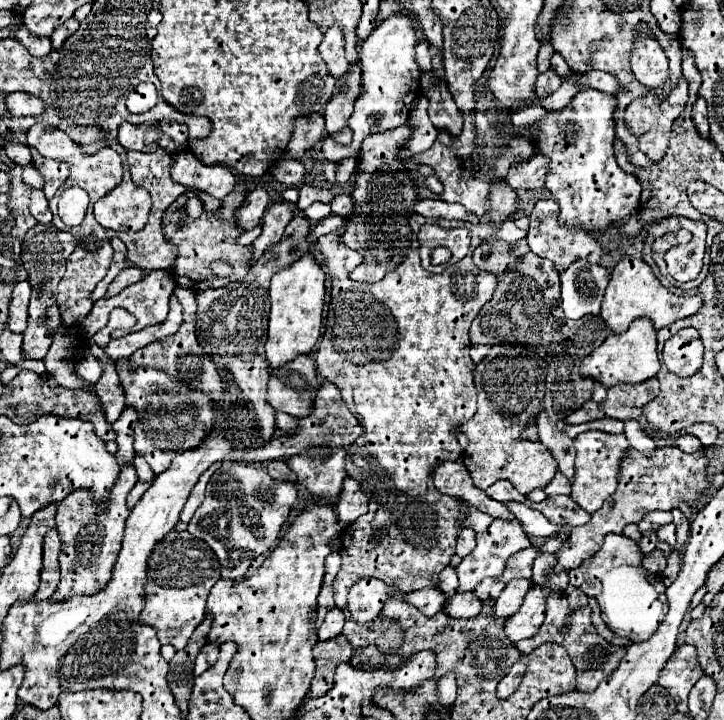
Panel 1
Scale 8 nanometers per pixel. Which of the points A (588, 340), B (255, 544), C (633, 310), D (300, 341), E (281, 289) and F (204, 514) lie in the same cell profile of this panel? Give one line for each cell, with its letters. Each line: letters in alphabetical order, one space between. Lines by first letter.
A
B F
C
D E

